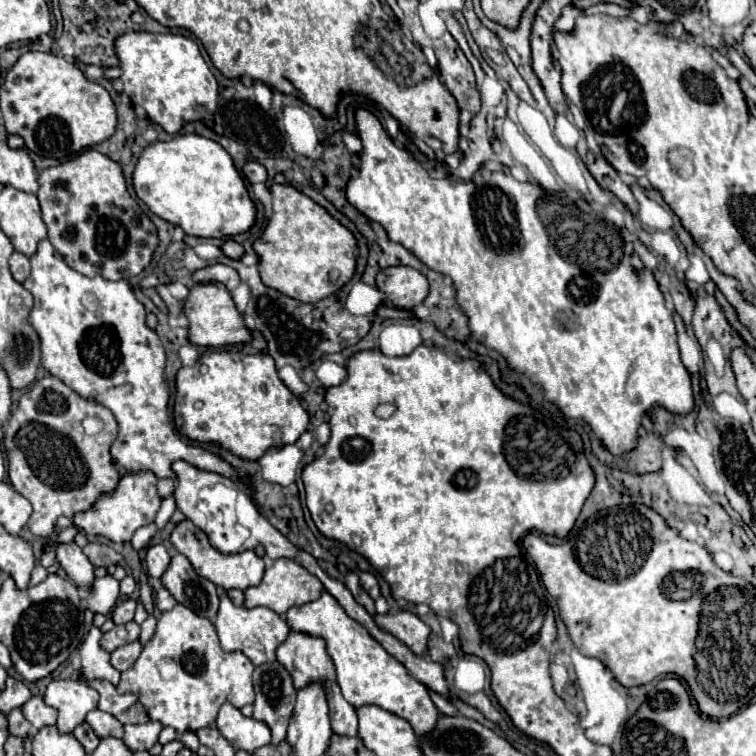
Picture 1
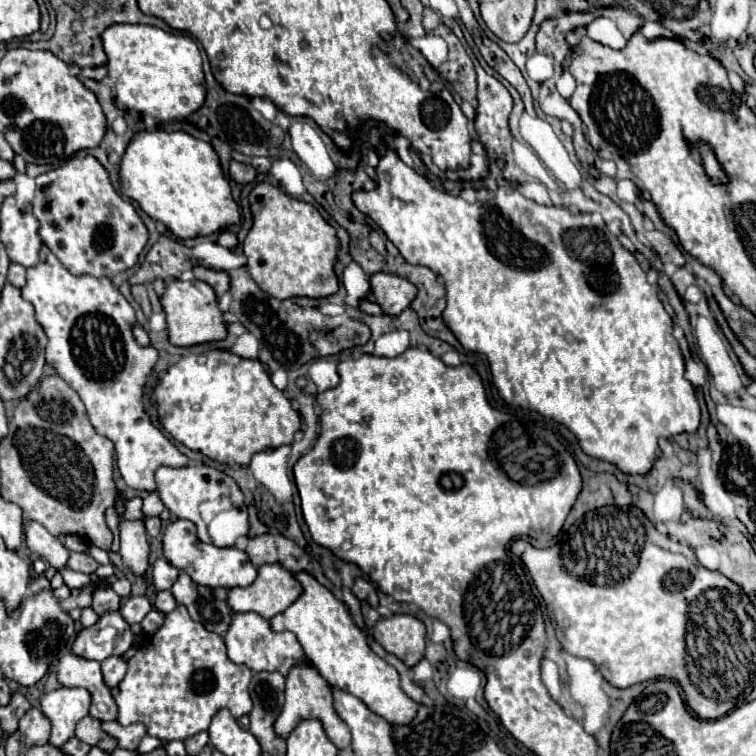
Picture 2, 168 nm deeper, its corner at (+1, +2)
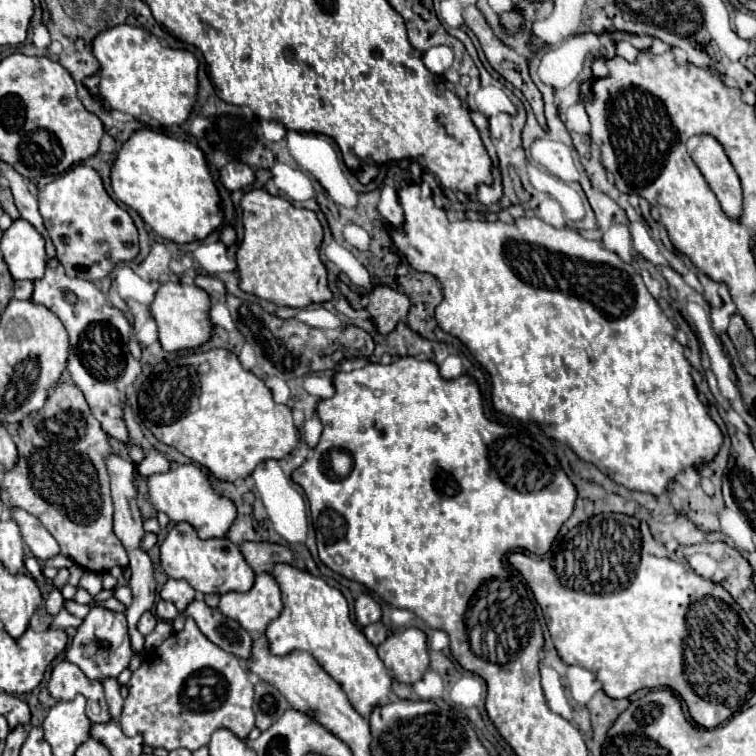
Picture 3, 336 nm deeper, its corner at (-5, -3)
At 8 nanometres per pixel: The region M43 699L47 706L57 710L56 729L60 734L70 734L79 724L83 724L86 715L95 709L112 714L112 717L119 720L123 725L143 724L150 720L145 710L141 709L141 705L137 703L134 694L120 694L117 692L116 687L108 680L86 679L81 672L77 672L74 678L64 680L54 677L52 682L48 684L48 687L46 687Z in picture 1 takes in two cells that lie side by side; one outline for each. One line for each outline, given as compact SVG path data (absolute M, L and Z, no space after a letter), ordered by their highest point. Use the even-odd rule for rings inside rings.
M77 672L74 679L95 688L99 694L97 709L102 710L104 713L112 714L112 717L119 720L121 724L143 724L150 720L145 710L141 709L141 705L137 703L134 694L120 694L108 680L86 679L81 672Z
M54 677L46 687L43 699L47 706L57 710L58 732L70 734L85 722L90 711L97 709L99 694L95 688L74 678L61 680Z

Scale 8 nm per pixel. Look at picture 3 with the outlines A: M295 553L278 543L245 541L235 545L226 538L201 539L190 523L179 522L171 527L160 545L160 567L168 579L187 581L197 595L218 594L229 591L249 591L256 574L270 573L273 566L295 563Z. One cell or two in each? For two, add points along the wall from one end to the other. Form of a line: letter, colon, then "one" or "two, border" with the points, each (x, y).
A: two, border (238, 545), (238, 550), (242, 554), (244, 561), (255, 574)

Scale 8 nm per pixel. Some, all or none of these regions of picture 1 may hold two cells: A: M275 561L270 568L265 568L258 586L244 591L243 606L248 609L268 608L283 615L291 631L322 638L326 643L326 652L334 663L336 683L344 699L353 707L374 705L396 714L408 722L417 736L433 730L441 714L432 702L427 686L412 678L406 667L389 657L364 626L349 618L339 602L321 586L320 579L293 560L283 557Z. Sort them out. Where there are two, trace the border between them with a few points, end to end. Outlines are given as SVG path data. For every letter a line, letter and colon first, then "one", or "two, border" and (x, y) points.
A: two, border (324, 590), (315, 599), (292, 606), (284, 615)

